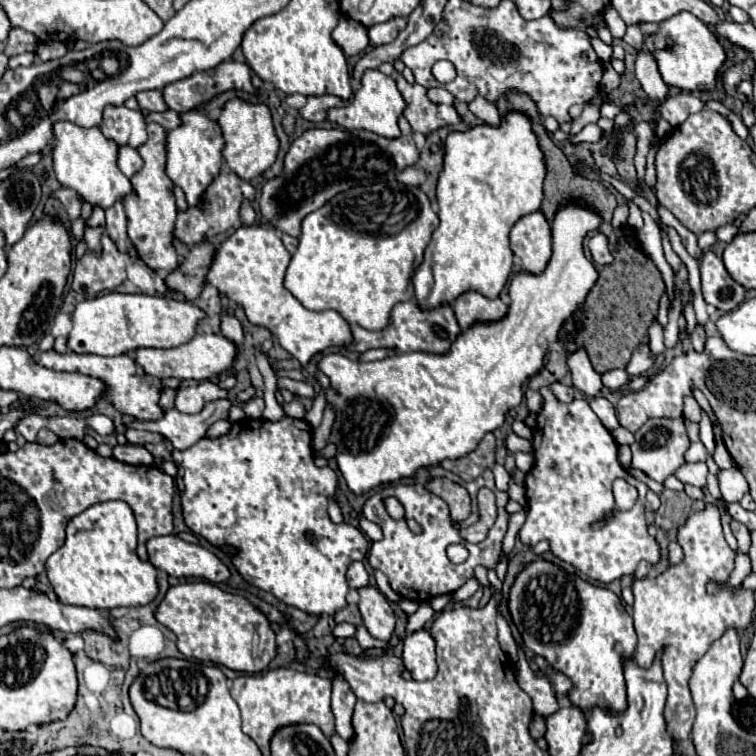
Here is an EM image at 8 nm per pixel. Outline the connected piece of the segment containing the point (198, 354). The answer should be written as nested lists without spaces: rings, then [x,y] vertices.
[[[199,333],[189,343],[173,347],[173,349],[137,349],[133,351],[135,363],[147,373],[157,379],[163,377],[177,377],[177,379],[213,379],[223,371],[231,371],[237,357],[237,347],[225,339],[223,335],[215,333]]]

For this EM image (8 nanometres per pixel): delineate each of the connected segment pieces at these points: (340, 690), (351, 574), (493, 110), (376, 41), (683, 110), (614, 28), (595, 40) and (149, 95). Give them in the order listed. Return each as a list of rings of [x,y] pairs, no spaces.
[[[333,675],[333,695],[331,695],[331,707],[335,715],[335,729],[337,733],[349,741],[353,737],[353,727],[351,727],[351,715],[353,715],[353,705],[357,697],[353,695],[353,689],[341,675]]]
[[[353,561],[347,569],[347,583],[351,589],[359,589],[365,587],[369,583],[369,575],[365,571],[365,565],[361,561]]]
[[[477,95],[477,97],[469,103],[469,109],[471,109],[471,113],[475,113],[481,121],[485,121],[485,123],[489,123],[489,125],[499,125],[499,111],[497,111],[497,107],[495,107],[489,99]]]
[[[393,17],[381,25],[373,25],[369,27],[369,39],[373,45],[383,45],[383,43],[391,43],[397,33],[405,27],[407,19],[405,17]]]
[[[679,93],[675,97],[667,97],[659,105],[659,115],[671,123],[671,127],[679,127],[691,113],[699,113],[703,103],[691,93]]]
[[[613,5],[605,7],[605,23],[607,23],[607,29],[611,31],[613,37],[621,39],[621,37],[625,35],[625,27],[627,27],[627,25],[625,25],[625,21],[619,17],[619,13],[615,11]]]
[[[591,37],[591,45],[595,47],[595,53],[597,53],[603,61],[609,61],[609,57],[611,57],[611,45],[603,43],[599,37]]]
[[[141,91],[137,93],[137,101],[139,101],[141,111],[165,111],[167,109],[161,91]]]

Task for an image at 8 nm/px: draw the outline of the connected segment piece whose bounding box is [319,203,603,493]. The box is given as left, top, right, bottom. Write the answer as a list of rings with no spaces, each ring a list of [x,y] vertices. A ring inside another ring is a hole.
[[[569,203],[557,211],[551,227],[557,227],[557,239],[553,239],[553,255],[541,273],[519,271],[509,283],[509,311],[499,321],[477,321],[469,329],[461,331],[443,355],[435,353],[401,353],[381,361],[361,363],[341,353],[325,353],[319,361],[319,369],[331,379],[327,401],[335,405],[337,417],[331,429],[329,441],[337,445],[337,465],[353,493],[369,491],[381,483],[397,481],[399,477],[413,477],[419,467],[439,465],[443,459],[459,459],[471,453],[487,431],[503,425],[509,409],[517,407],[523,399],[521,385],[533,377],[541,367],[549,343],[557,341],[557,331],[565,319],[573,317],[573,311],[585,303],[591,287],[597,281],[597,269],[593,261],[583,255],[583,239],[589,231],[599,229],[603,217],[595,207],[581,207],[581,203]]]

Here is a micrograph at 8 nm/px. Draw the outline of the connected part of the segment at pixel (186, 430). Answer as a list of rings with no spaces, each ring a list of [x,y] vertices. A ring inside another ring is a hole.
[[[217,399],[209,403],[201,413],[197,415],[183,415],[177,409],[171,409],[165,413],[159,421],[135,421],[127,427],[145,429],[153,433],[161,433],[167,437],[175,449],[183,451],[189,449],[193,443],[197,443],[201,437],[205,437],[205,431],[219,419],[229,419],[231,401],[229,399]]]

